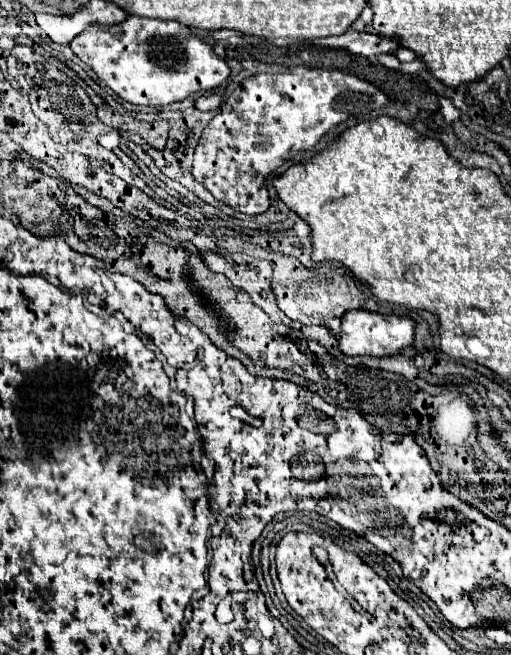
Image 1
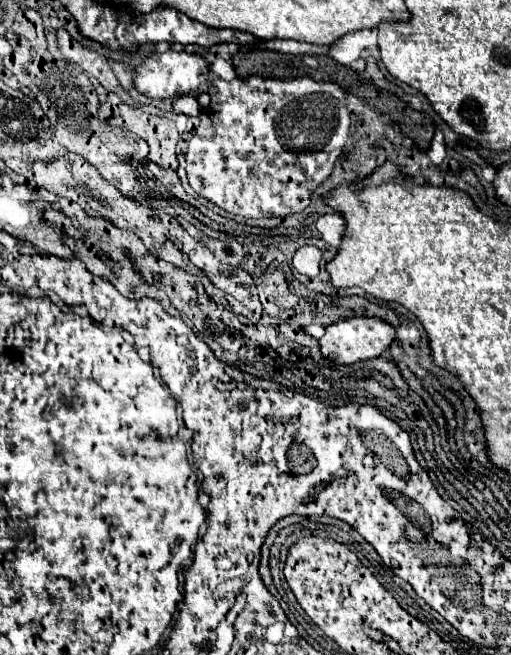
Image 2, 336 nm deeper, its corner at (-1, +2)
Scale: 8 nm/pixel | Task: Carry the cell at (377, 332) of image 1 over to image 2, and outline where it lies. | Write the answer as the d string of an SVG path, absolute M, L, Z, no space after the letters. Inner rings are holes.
M346 318L326 328L326 334L320 338L322 356L338 364L354 364L368 358L378 358L394 340L394 328L378 318Z

